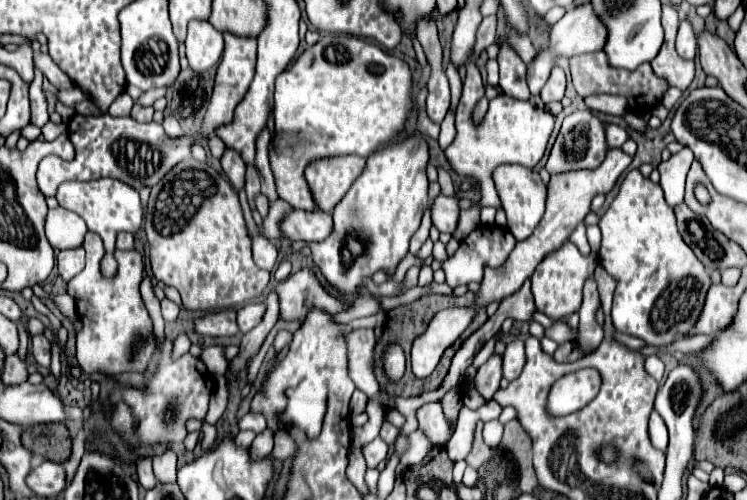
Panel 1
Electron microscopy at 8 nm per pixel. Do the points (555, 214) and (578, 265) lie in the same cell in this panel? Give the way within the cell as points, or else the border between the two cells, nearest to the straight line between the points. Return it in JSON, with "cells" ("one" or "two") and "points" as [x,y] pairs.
{"cells":"two","points":[[530,280],[538,264],[548,254],[555,252],[569,241]]}

